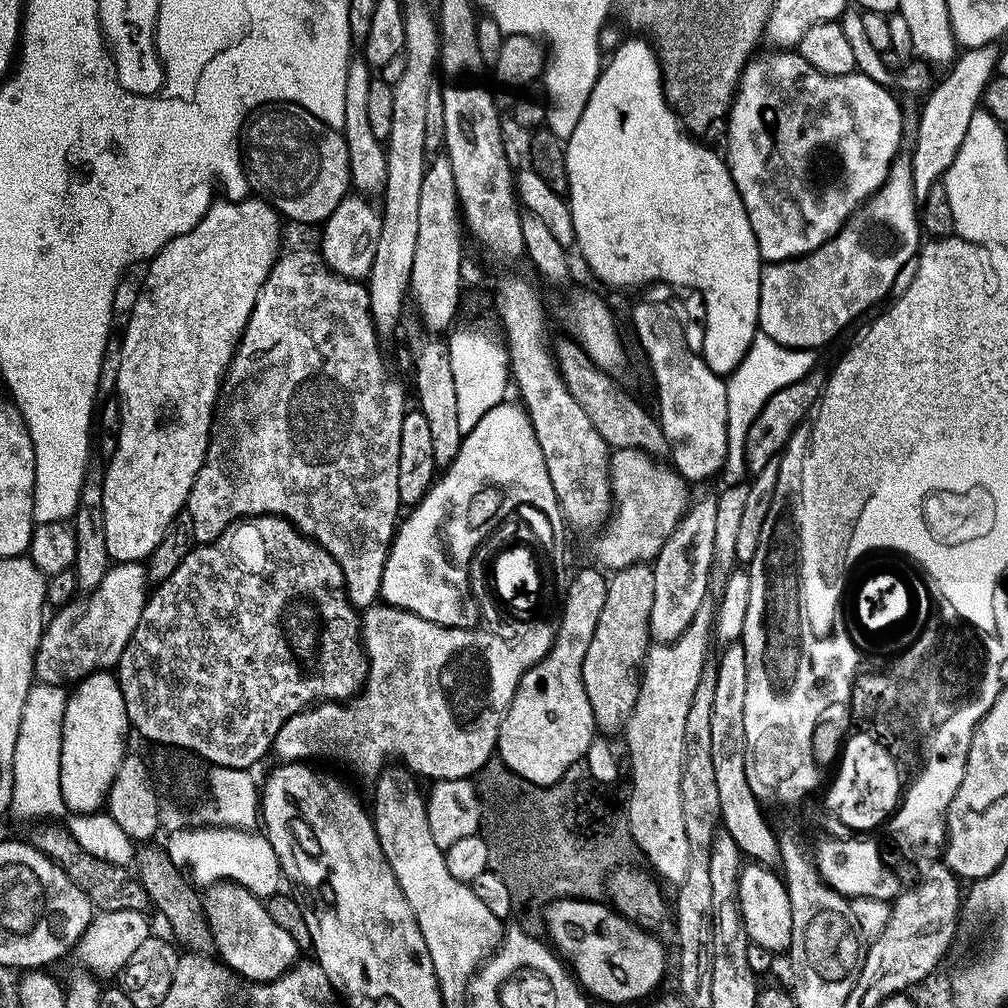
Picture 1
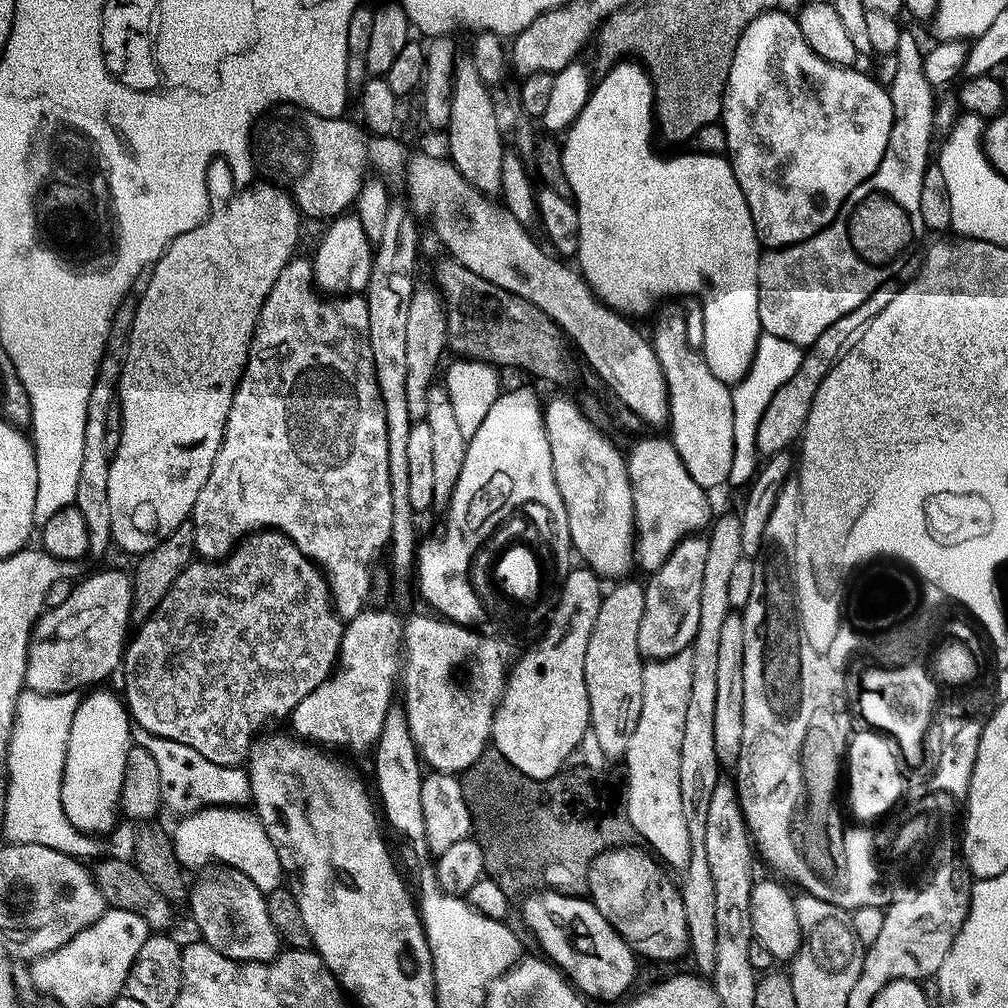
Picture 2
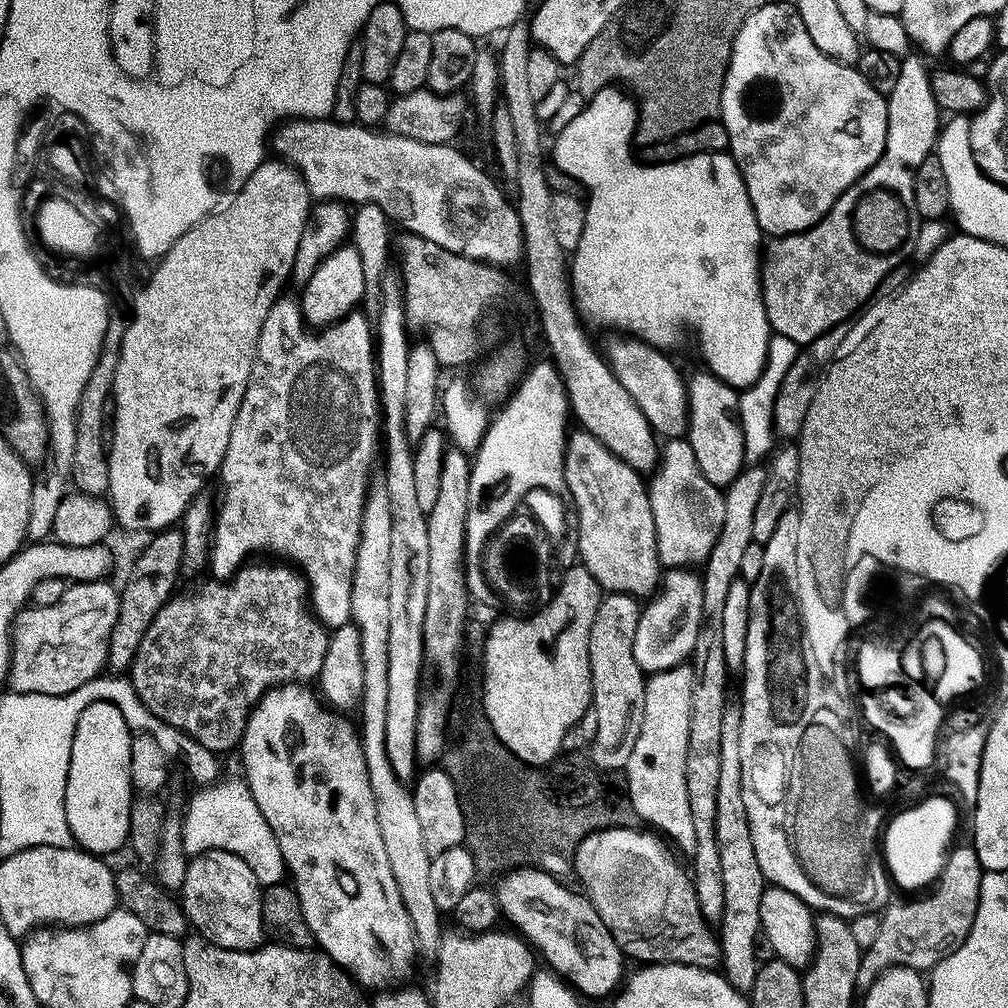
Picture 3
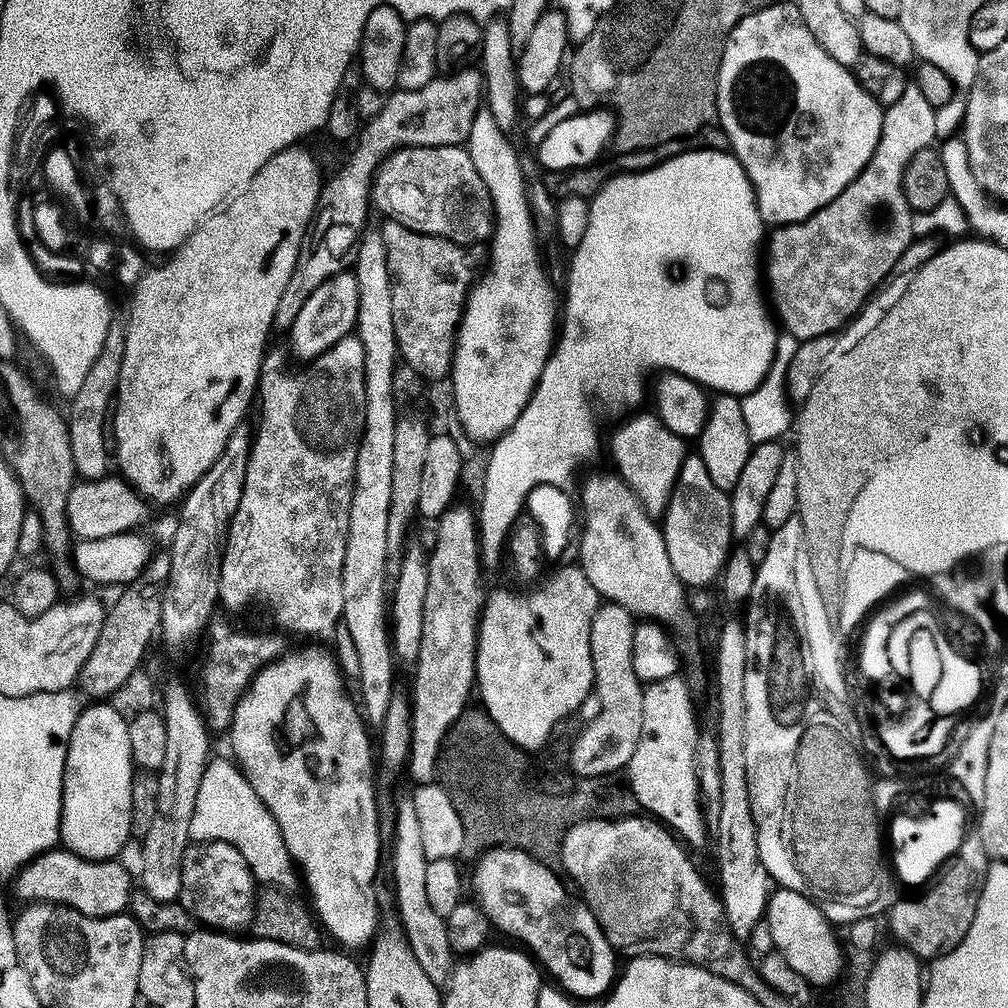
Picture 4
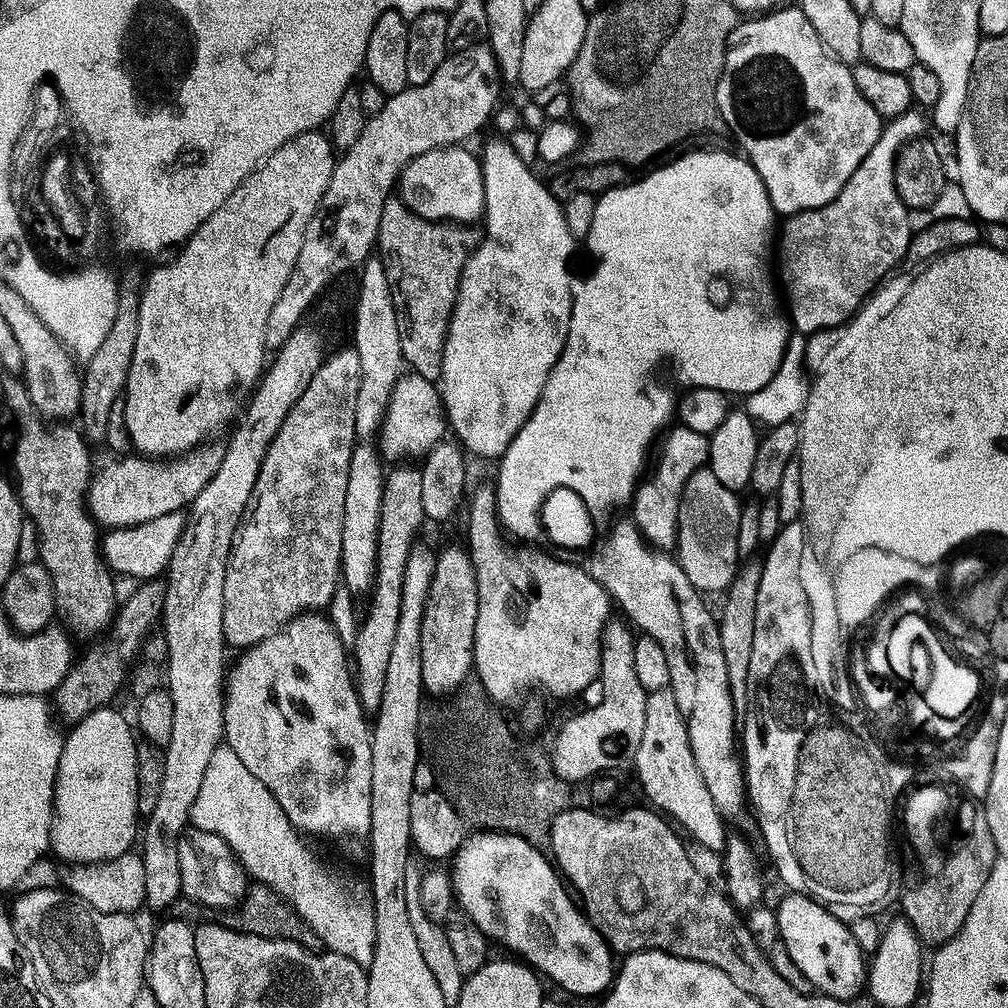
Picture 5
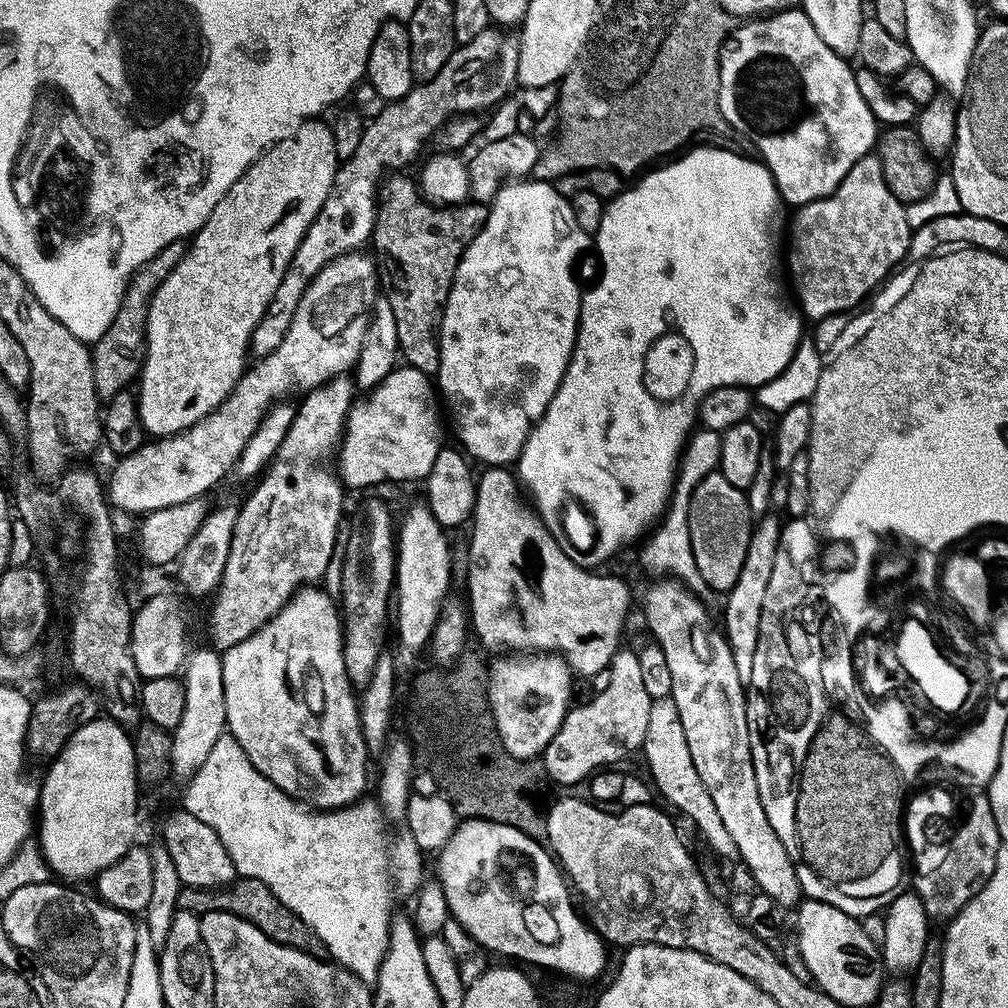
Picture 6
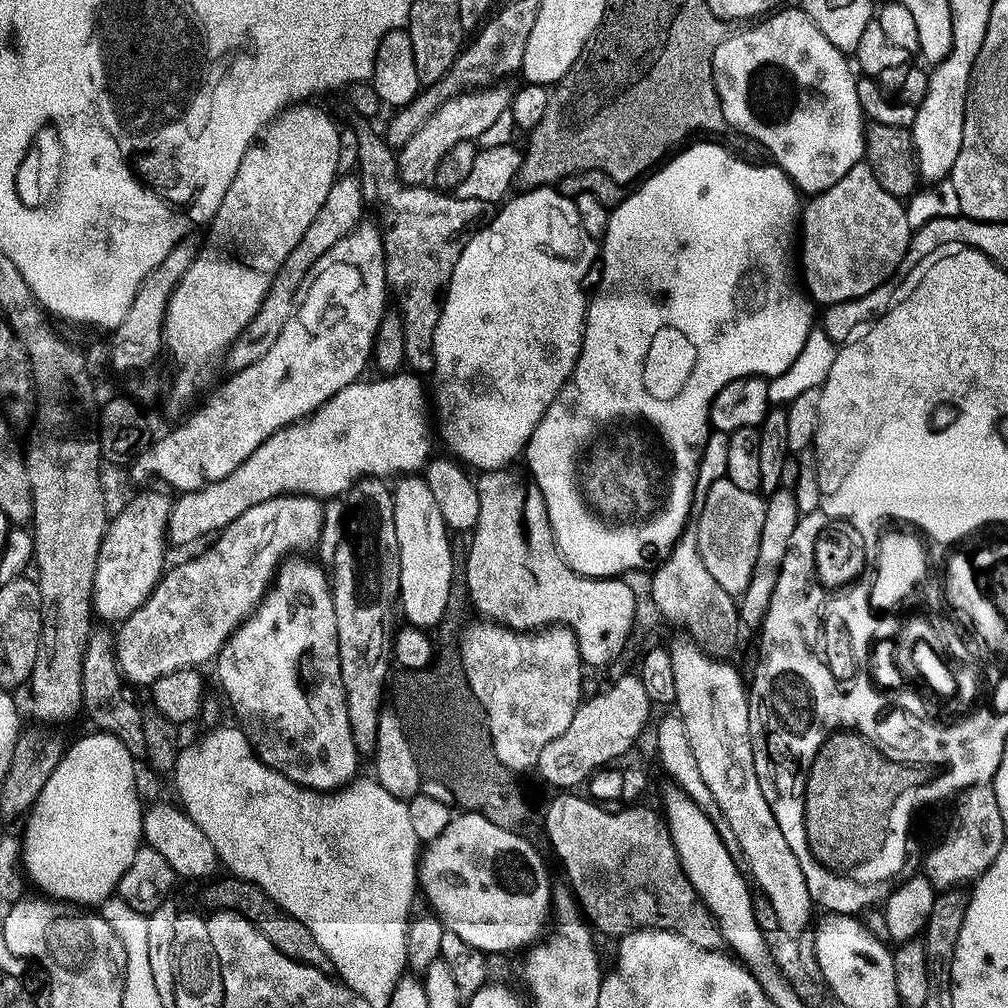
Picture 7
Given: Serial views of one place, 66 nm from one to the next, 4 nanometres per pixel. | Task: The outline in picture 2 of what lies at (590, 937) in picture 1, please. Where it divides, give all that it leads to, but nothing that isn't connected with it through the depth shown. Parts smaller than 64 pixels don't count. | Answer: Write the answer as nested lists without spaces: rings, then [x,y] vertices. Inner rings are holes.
[[[533,890],[523,897],[524,924],[536,935],[545,957],[555,964],[573,988],[585,997],[612,1000],[636,980],[638,957],[632,947],[602,918],[591,899],[551,890]]]

